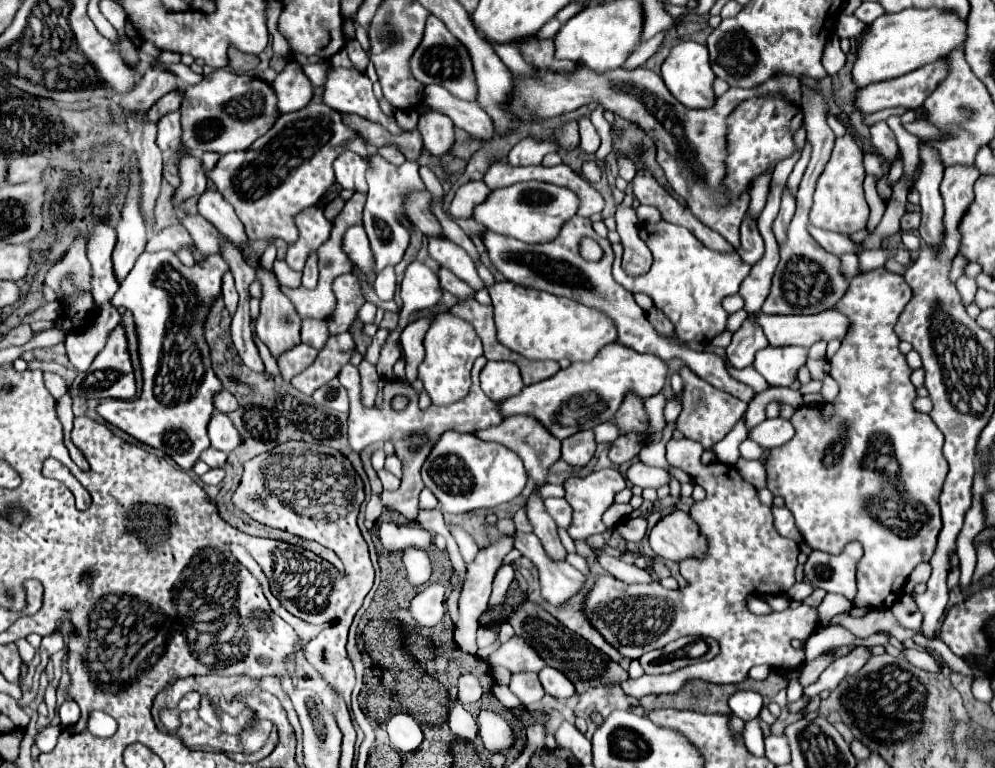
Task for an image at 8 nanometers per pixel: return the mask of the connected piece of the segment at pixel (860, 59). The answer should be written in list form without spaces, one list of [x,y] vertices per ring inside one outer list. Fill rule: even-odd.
[[[907,8],[897,14],[883,14],[863,36],[863,44],[857,50],[857,62],[853,66],[853,80],[859,88],[863,88],[873,82],[899,78],[919,66],[949,56],[957,48],[963,50],[965,40],[967,20],[963,20],[955,10]]]

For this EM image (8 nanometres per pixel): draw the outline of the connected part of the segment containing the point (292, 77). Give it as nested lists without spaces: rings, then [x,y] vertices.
[[[295,60],[287,62],[287,68],[275,78],[271,86],[277,92],[277,98],[279,98],[277,106],[283,114],[305,108],[313,98],[313,84],[309,82],[299,62]]]

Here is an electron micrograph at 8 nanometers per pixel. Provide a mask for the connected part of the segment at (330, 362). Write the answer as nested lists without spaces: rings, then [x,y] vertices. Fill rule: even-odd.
[[[351,332],[331,336],[327,340],[325,348],[319,352],[319,358],[307,370],[303,370],[303,374],[295,376],[291,380],[291,384],[299,392],[311,396],[317,388],[321,388],[329,380],[337,378],[339,370],[351,360],[353,352],[355,352],[355,340],[353,340]]]

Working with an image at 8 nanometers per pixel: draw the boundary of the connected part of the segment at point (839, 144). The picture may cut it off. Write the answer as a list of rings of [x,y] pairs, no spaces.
[[[849,134],[837,138],[831,160],[827,162],[823,174],[817,180],[809,222],[817,228],[843,232],[843,234],[863,230],[869,220],[869,204],[865,202],[865,196],[863,196],[863,178],[865,178],[863,160],[861,160],[861,150],[855,138]]]

